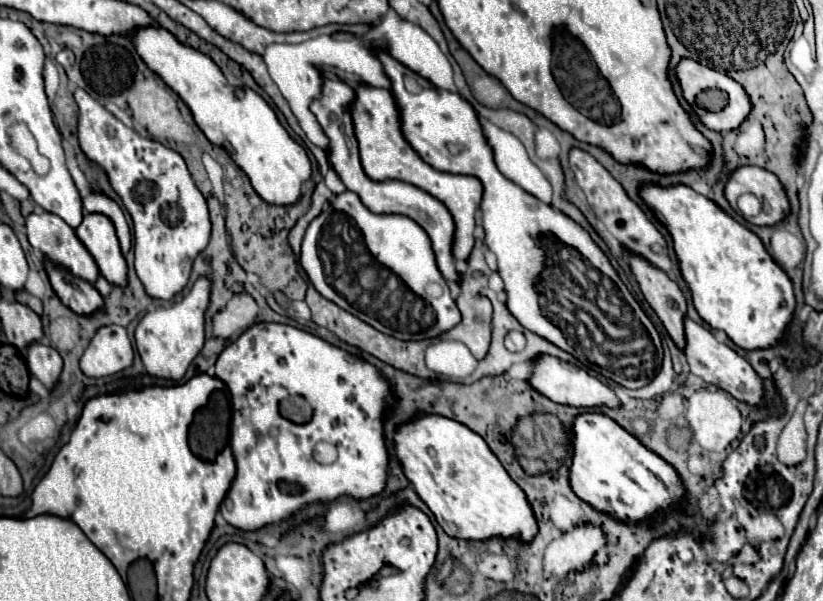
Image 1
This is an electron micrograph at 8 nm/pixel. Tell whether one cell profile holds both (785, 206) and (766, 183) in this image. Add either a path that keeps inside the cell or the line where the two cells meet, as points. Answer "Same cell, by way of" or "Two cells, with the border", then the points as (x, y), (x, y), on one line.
Same cell, by way of (774, 195)

